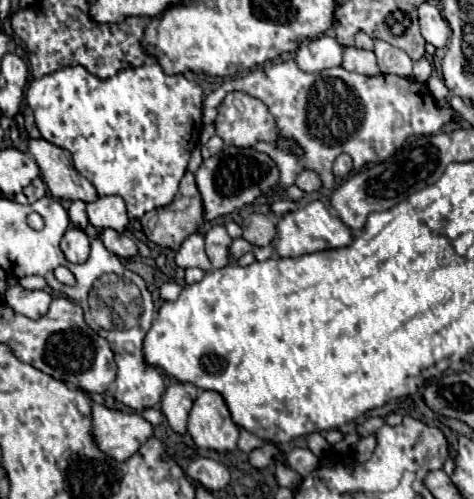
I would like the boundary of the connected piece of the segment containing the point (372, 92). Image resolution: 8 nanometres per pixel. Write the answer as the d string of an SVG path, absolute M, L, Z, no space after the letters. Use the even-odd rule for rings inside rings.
M286 60L266 70L254 70L248 76L224 82L204 100L204 124L214 122L218 104L234 90L262 100L276 120L278 136L292 140L302 150L302 156L298 156L280 148L278 142L260 142L260 152L270 152L280 168L282 188L292 186L294 178L302 170L312 170L320 176L324 188L332 190L334 176L330 176L330 170L336 156L342 152L350 154L354 168L360 170L368 162L382 162L390 158L408 136L440 132L454 118L454 110L438 108L434 96L422 82L396 74L364 76L358 72L346 72L340 66L308 74L302 72L294 60ZM262 146L266 146L266 150L262 150Z

